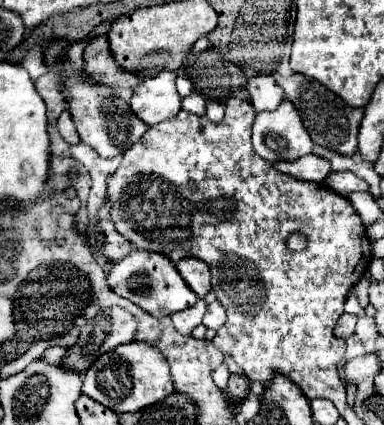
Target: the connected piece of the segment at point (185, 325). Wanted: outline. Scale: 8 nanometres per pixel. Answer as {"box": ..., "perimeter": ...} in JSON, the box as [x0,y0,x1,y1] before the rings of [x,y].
{"box":[171,300,205,334],"perimeter":[[[199,300],[193,308],[187,308],[187,310],[181,310],[181,312],[175,312],[171,314],[171,320],[173,320],[173,326],[177,332],[181,334],[191,334],[195,326],[201,324],[203,320],[203,314],[205,314],[205,302]]]}

